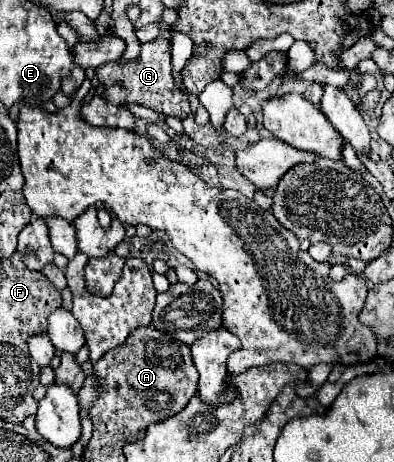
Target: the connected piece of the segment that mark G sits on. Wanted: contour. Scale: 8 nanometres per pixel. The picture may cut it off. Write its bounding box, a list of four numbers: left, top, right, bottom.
[95,38,191,118]

